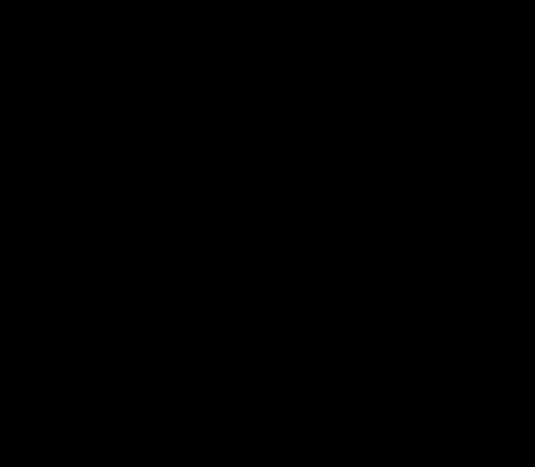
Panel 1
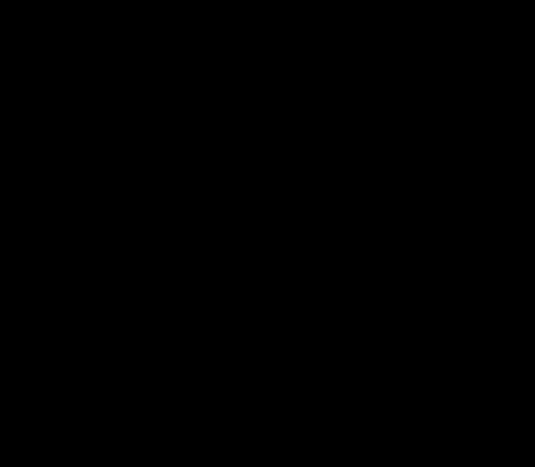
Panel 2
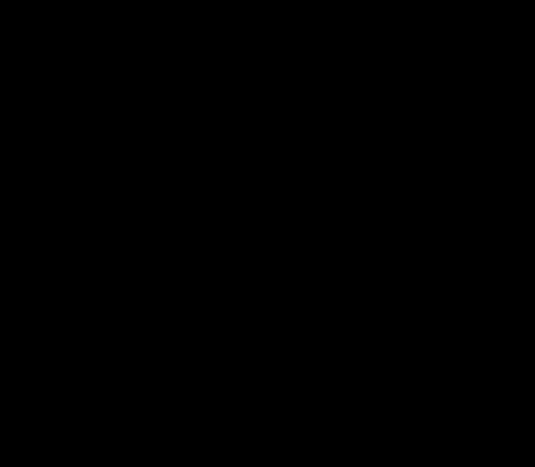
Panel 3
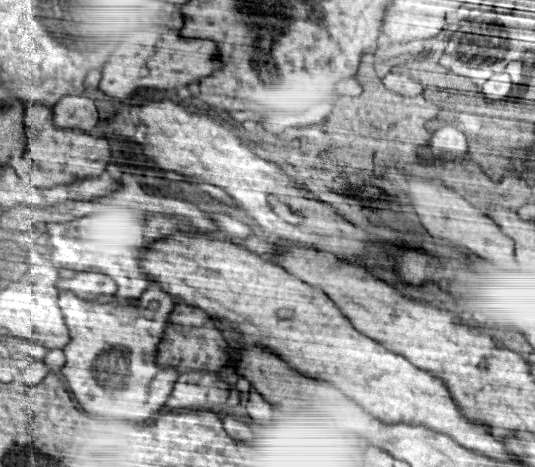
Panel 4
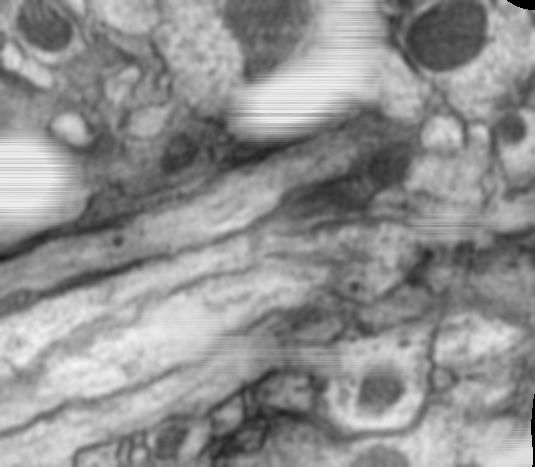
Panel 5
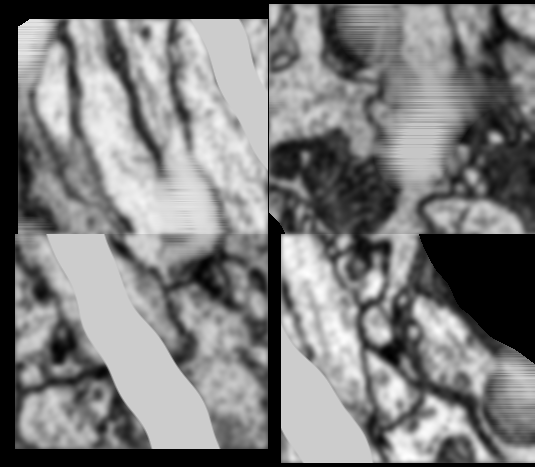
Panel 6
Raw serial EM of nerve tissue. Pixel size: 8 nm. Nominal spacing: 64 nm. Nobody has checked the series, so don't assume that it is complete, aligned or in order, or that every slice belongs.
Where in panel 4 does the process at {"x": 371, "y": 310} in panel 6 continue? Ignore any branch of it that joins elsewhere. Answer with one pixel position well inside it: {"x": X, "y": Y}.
{"x": 259, "y": 409}

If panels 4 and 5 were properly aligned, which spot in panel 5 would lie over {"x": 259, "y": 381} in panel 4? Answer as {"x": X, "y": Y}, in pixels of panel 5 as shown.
{"x": 235, "y": 380}

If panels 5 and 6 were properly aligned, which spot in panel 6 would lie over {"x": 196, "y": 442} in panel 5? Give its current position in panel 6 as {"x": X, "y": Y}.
{"x": 371, "y": 293}

